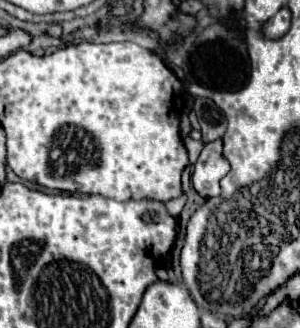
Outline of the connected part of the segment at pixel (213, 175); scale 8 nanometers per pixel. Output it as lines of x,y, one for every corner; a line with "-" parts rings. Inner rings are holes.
222,141
208,143
196,165
192,167
192,185
202,197
220,195
218,181
230,171
228,161
222,157

